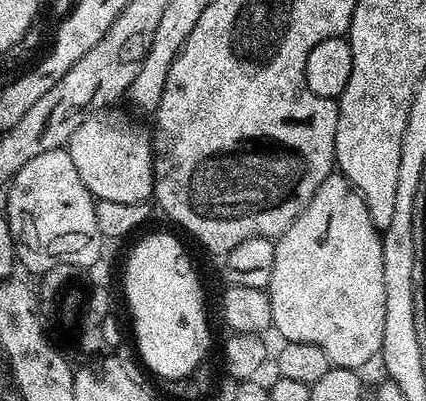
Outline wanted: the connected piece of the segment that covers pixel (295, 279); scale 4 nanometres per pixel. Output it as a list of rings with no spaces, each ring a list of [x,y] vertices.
[[[331,174],[320,182],[320,190],[312,194],[312,202],[308,202],[306,209],[284,230],[284,234],[277,237],[274,245],[276,250],[276,262],[272,266],[272,282],[269,286],[270,305],[272,306],[272,318],[270,319],[273,331],[278,331],[283,341],[286,342],[308,342],[320,346],[324,354],[328,354],[331,365],[335,368],[353,368],[362,370],[362,367],[370,359],[377,357],[382,350],[382,339],[384,338],[384,258],[382,257],[382,237],[380,229],[374,225],[368,214],[368,206],[364,206],[364,198],[357,192],[341,174]]]

